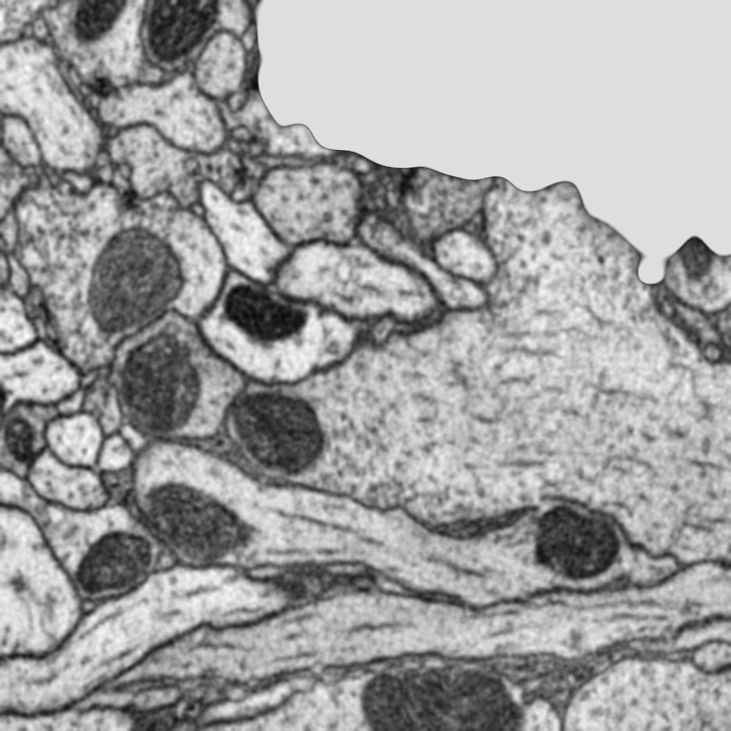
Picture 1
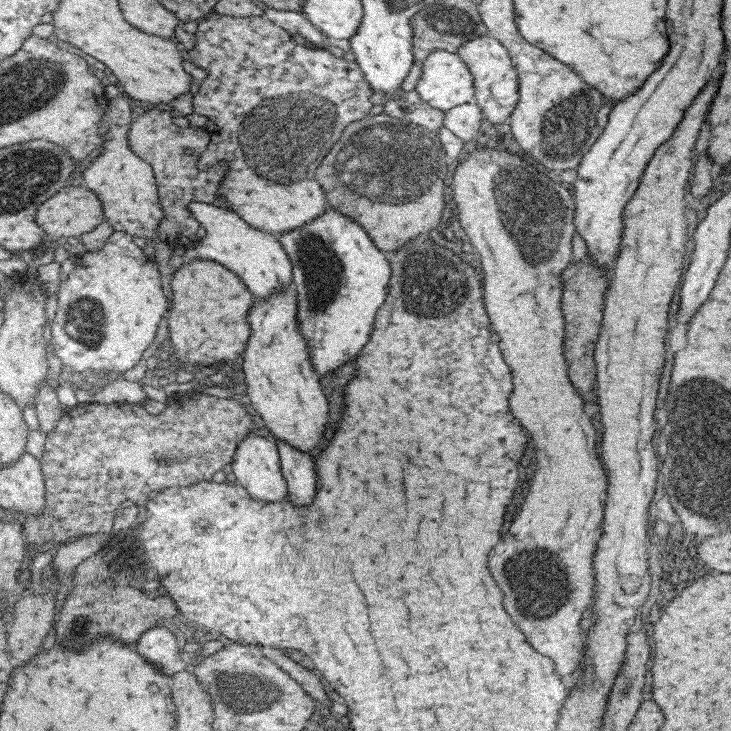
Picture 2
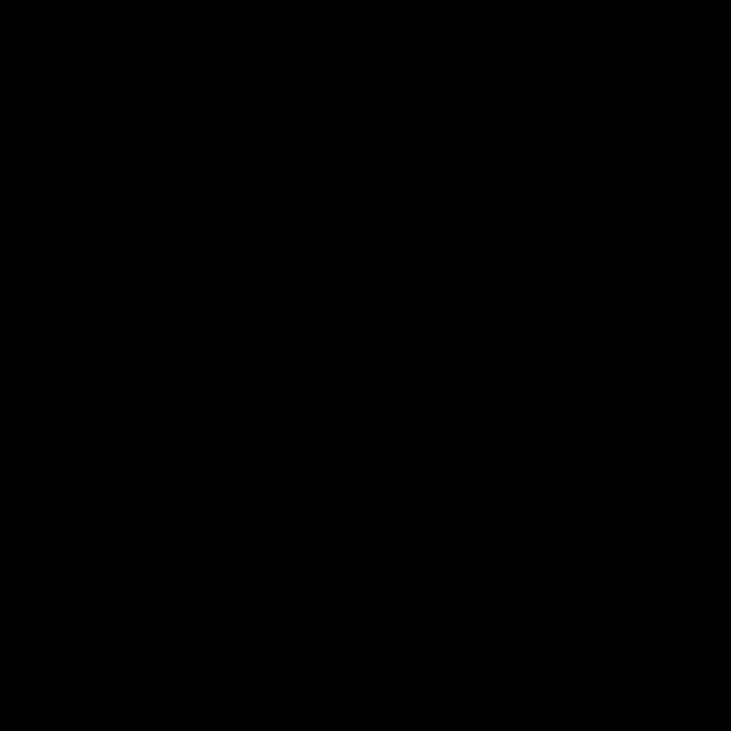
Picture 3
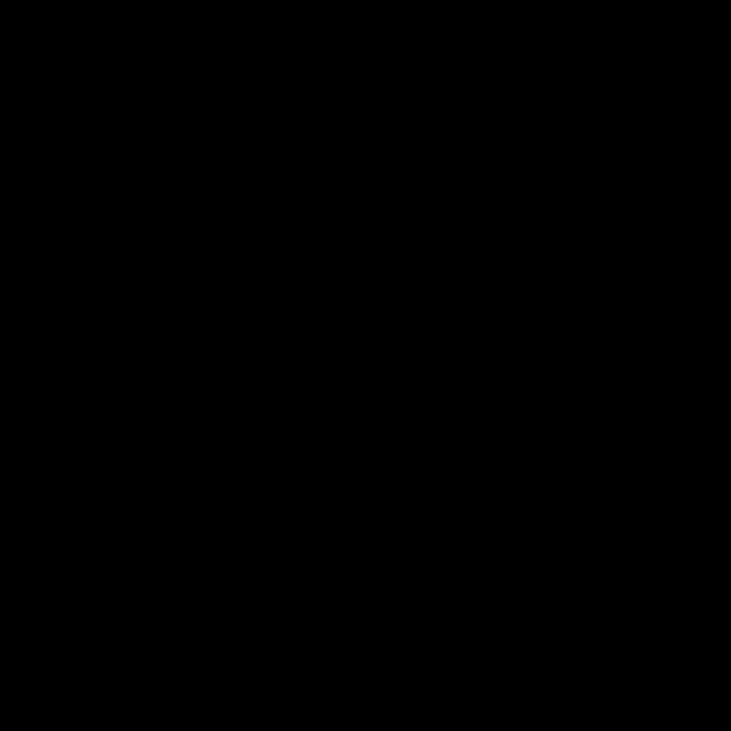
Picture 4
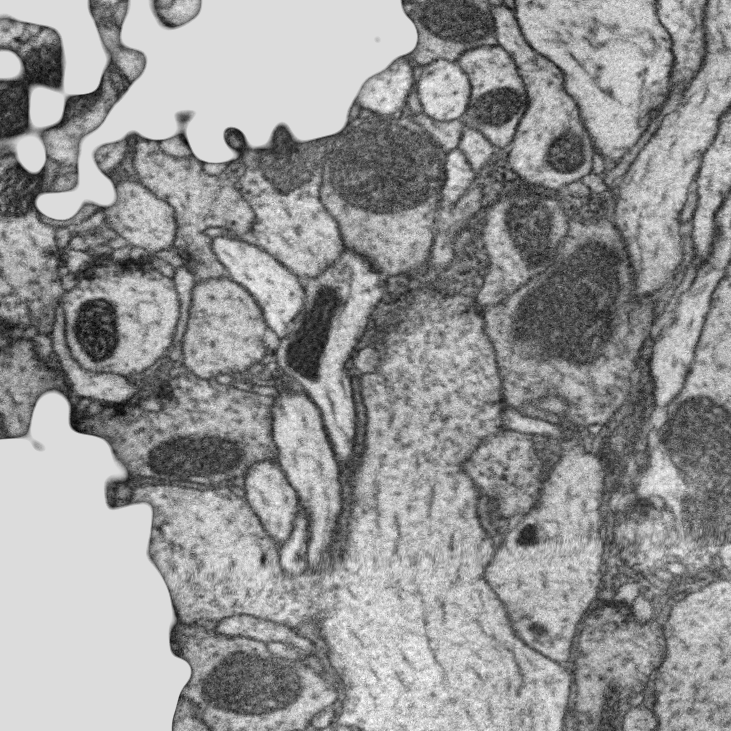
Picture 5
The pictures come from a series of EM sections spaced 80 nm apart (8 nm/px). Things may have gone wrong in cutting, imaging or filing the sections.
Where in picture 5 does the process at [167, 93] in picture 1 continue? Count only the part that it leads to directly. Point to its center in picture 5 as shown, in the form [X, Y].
[134, 213]

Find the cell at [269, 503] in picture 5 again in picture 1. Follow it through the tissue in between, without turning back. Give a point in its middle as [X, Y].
[459, 251]

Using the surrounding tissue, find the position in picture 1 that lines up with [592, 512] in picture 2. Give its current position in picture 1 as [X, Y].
[506, 595]

